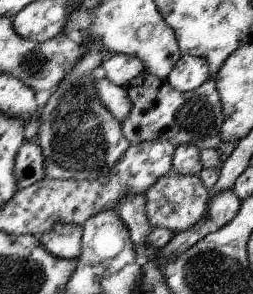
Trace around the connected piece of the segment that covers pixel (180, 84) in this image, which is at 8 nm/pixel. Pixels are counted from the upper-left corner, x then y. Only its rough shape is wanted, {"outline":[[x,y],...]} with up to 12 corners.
{"outline":[[181,55],[169,84],[196,90],[210,77],[206,58]]}

